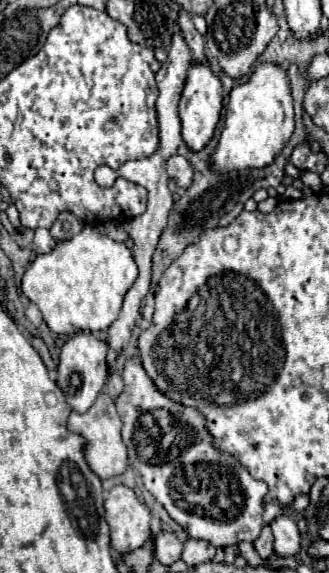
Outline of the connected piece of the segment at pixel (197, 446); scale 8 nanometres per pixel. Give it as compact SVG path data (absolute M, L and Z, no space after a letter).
M140 353L126 359L122 379L124 391L116 399L116 409L124 423L122 439L128 447L128 457L138 457L134 465L144 487L190 537L206 539L214 547L240 541L252 543L264 525L262 513L268 485L254 479L232 455L224 455L214 447L206 419L196 407L184 407L158 391L140 363Z

